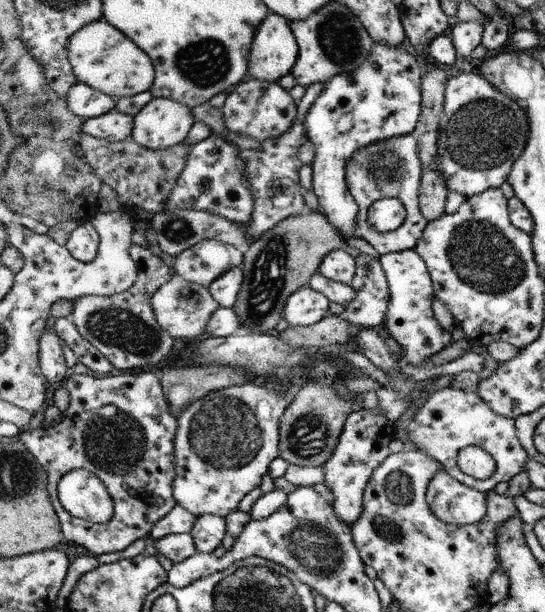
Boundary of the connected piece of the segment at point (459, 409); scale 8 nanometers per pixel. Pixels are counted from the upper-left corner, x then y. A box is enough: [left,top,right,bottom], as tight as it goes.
[407,386,528,493]

